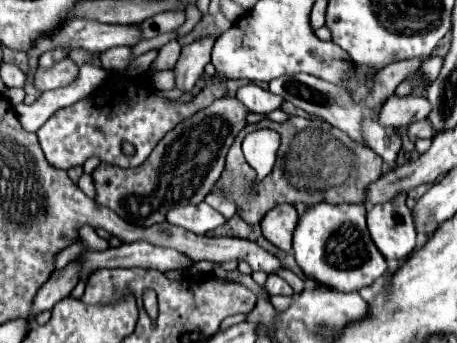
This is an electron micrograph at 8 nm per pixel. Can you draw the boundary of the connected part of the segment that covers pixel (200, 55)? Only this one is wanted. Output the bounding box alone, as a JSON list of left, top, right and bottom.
[174,37,214,93]

